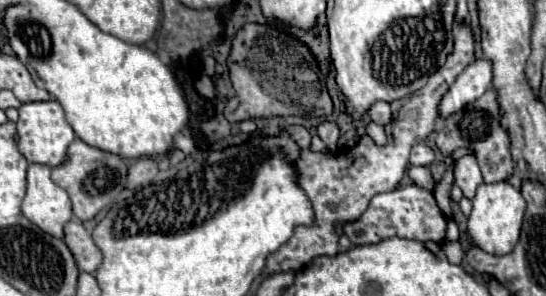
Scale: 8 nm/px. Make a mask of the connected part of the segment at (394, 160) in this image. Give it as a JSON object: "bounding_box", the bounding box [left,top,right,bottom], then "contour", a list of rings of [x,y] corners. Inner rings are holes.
{"bounding_box":[279,23,473,265],"contour":[[[459,23],[453,25],[453,51],[447,57],[447,63],[429,77],[429,83],[421,87],[417,93],[413,93],[409,99],[401,101],[401,107],[395,111],[395,121],[391,121],[391,139],[385,147],[377,147],[371,137],[361,137],[359,143],[339,155],[327,155],[327,153],[313,153],[309,151],[311,135],[301,125],[285,127],[283,131],[291,135],[291,139],[299,145],[299,159],[295,163],[297,173],[297,185],[303,189],[303,193],[313,203],[313,225],[305,227],[299,225],[293,231],[293,237],[287,245],[279,247],[281,257],[305,257],[305,263],[309,265],[315,257],[321,255],[337,255],[339,253],[339,237],[341,237],[341,225],[345,221],[355,221],[361,217],[361,213],[367,209],[369,201],[377,193],[393,191],[401,183],[407,165],[409,165],[409,151],[413,145],[425,141],[429,133],[435,129],[439,111],[437,105],[441,97],[447,93],[447,89],[453,85],[457,75],[473,63],[473,33],[469,27],[463,27]]]}

